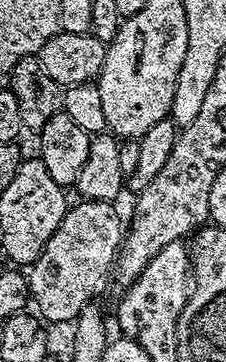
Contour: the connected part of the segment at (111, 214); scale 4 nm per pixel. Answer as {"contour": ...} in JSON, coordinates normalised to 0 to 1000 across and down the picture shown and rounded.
{"contour":[[[385,550],[345,561],[301,572],[270,624],[235,635],[235,657],[128,740],[133,826],[173,848],[168,870],[243,895],[327,887],[350,859],[425,826],[420,804],[451,790],[553,663],[553,619],[527,610],[504,561]]]}

